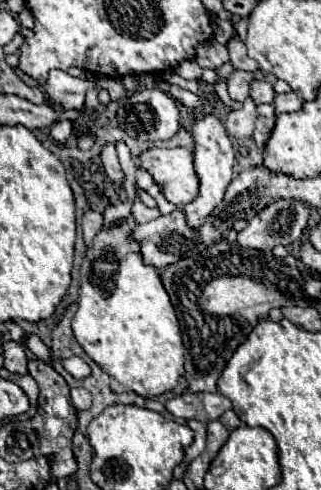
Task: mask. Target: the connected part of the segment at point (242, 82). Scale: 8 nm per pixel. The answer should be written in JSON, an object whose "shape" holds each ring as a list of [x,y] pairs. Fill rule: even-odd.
{"shape":[[[236,70],[236,76],[232,74],[232,76],[228,78],[228,92],[230,92],[230,98],[232,98],[234,102],[244,102],[244,100],[248,98],[248,92],[250,92],[248,82],[254,80],[254,78],[264,78],[264,76],[262,76],[260,70],[254,72],[254,74]]]}

